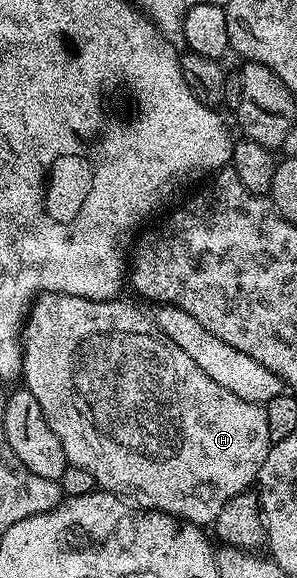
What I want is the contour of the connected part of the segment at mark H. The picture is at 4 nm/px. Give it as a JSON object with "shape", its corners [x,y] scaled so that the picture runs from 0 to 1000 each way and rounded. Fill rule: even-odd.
{"shape":[[[148,505],[108,526],[77,569],[71,657],[74,663],[91,663],[81,664],[88,676],[104,678],[111,689],[125,689],[125,702],[138,702],[138,716],[152,716],[152,730],[165,730],[178,751],[192,751],[226,787],[229,803],[256,803],[300,813],[300,820],[313,820],[323,839],[343,849],[377,851],[380,856],[485,882],[556,886],[566,893],[630,900],[640,907],[721,908],[731,889],[744,889],[744,875],[758,875],[771,862],[835,849],[869,832],[879,806],[912,777],[906,730],[892,730],[889,701],[818,696],[771,675],[717,661],[582,587],[535,569],[505,545],[495,548],[475,535],[424,526],[414,516],[290,519],[256,512],[202,512],[195,505]]]}

